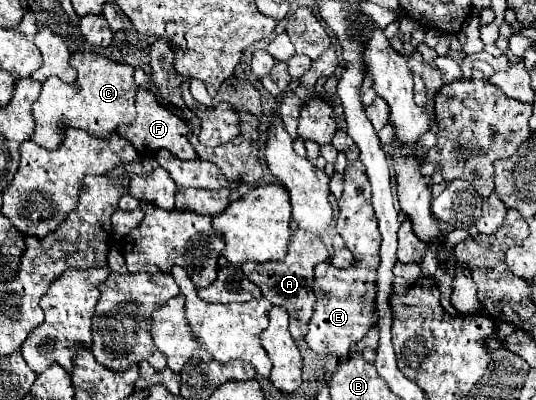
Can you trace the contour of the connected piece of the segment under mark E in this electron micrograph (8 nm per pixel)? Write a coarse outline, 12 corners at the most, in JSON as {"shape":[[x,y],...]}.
{"shape":[[365,166],[345,168],[337,232],[348,269],[315,270],[305,342],[347,354],[377,324],[381,234]]}

